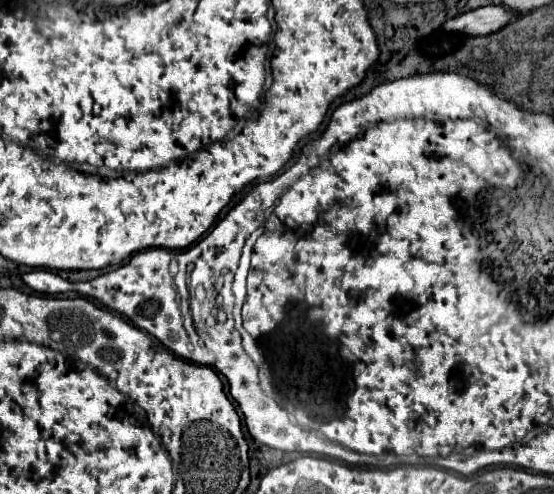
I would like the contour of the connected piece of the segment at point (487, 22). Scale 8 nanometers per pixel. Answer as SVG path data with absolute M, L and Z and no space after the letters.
M488 5L480 7L468 13L462 13L458 17L448 19L442 29L446 33L464 33L464 35L490 35L510 21L514 21L516 15L502 5Z

